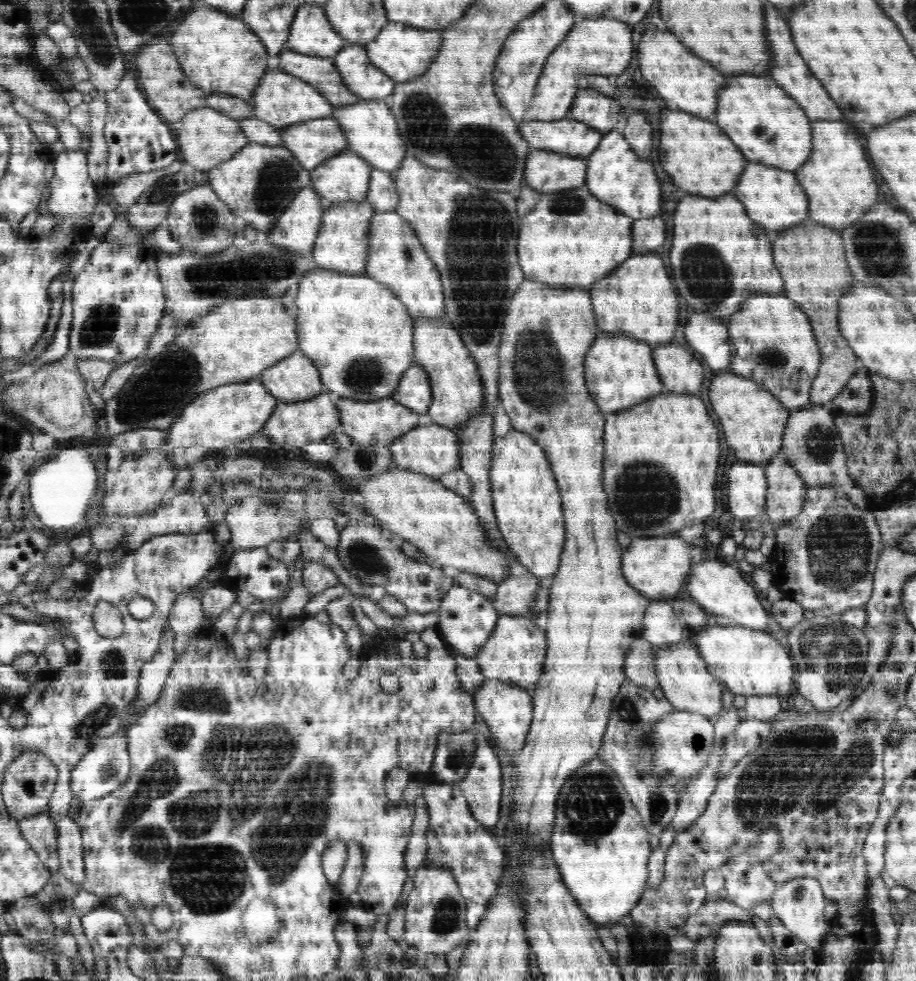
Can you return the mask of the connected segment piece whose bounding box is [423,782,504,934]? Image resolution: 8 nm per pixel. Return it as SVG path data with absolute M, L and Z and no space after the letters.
M432 782L424 788L423 797L429 818L427 860L453 874L467 904L468 932L472 934L488 908L490 898L497 892L498 878L504 868L504 848L499 846L500 841L492 832L474 818L458 783Z

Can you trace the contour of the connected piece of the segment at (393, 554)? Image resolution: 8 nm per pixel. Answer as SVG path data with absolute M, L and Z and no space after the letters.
M368 520L349 521L340 531L340 542L338 542L336 554L340 563L344 565L344 569L348 569L364 585L381 585L386 590L386 594L395 596L406 605L406 609L410 612L424 614L437 611L442 598L446 596L453 584L453 578L444 575L442 568L406 556L397 542L392 540L391 534L387 534L382 527Z

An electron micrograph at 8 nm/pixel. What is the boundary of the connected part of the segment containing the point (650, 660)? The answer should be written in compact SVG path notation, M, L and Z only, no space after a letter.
M642 636L633 643L624 662L624 674L628 681L638 687L646 687L653 691L658 686L655 670L655 647Z

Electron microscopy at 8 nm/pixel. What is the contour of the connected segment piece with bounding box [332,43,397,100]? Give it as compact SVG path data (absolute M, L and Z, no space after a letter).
M348 44L332 59L343 77L343 83L359 99L384 99L394 92L397 82L371 63L366 45Z

